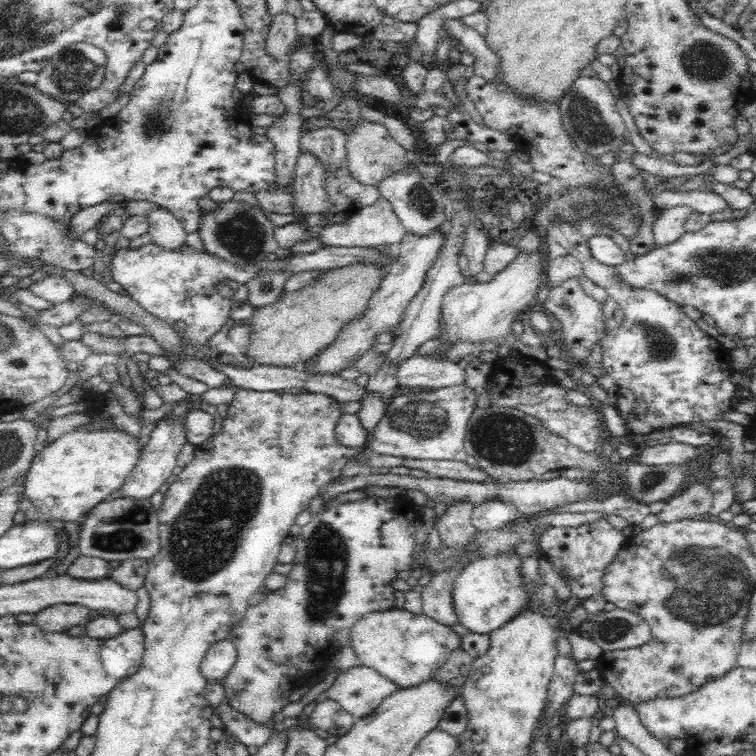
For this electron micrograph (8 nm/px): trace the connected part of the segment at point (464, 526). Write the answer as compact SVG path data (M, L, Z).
M457 499L447 505L447 510L438 520L437 530L446 546L464 547L472 541L477 529L472 523L474 503Z

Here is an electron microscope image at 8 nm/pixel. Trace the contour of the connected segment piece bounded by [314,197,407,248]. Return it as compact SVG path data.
M380 197L374 204L361 208L357 213L350 215L345 223L330 224L328 226L318 227L314 229L316 238L320 240L322 246L335 247L372 247L380 246L380 244L392 244L398 246L400 240L404 238L407 230L398 220L392 205L388 199Z

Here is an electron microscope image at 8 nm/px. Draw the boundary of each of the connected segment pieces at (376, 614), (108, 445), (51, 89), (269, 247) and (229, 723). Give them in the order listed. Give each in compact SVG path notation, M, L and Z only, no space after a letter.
M406 609L372 611L359 618L351 629L350 647L354 650L358 664L377 670L384 678L395 682L400 688L410 688L432 679L446 662L448 654L459 649L461 637L450 626L436 622L423 613L415 614Z
M117 427L93 431L74 429L44 447L33 458L26 480L24 480L26 497L40 512L42 521L46 523L57 520L80 522L97 503L103 502L121 488L125 478L134 470L140 453L136 438Z
M80 42L68 45L50 59L48 65L38 73L38 81L34 87L39 92L66 104L76 103L84 92L96 89L102 83L106 62L105 53L92 44Z
M233 198L214 203L214 209L200 208L197 233L205 250L238 266L254 264L274 256L274 251L279 247L274 234L277 226L266 216L267 213L263 209L258 209L258 206L253 208Z
M226 699L214 709L215 713L222 719L223 728L233 734L242 744L264 746L274 732L275 726L254 722L239 710L232 708Z

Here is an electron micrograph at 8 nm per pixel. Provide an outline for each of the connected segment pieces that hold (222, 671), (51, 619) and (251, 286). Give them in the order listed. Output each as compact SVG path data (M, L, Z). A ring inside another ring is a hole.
M229 639L217 641L205 652L200 670L209 681L222 680L237 659L236 645Z
M55 604L37 612L33 622L48 633L68 632L77 624L86 623L90 612L88 607L82 605Z
M262 271L245 284L250 293L248 302L257 307L277 302L284 296L282 288L288 277L286 271Z

